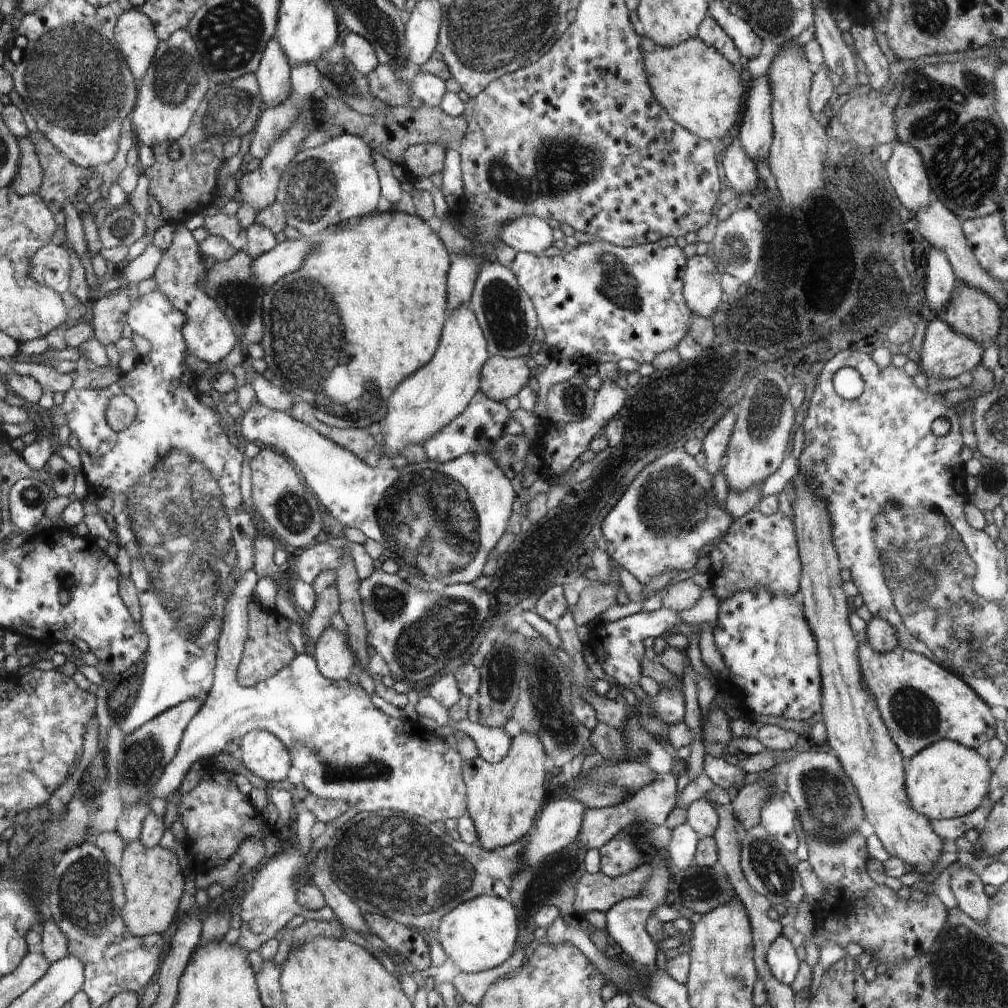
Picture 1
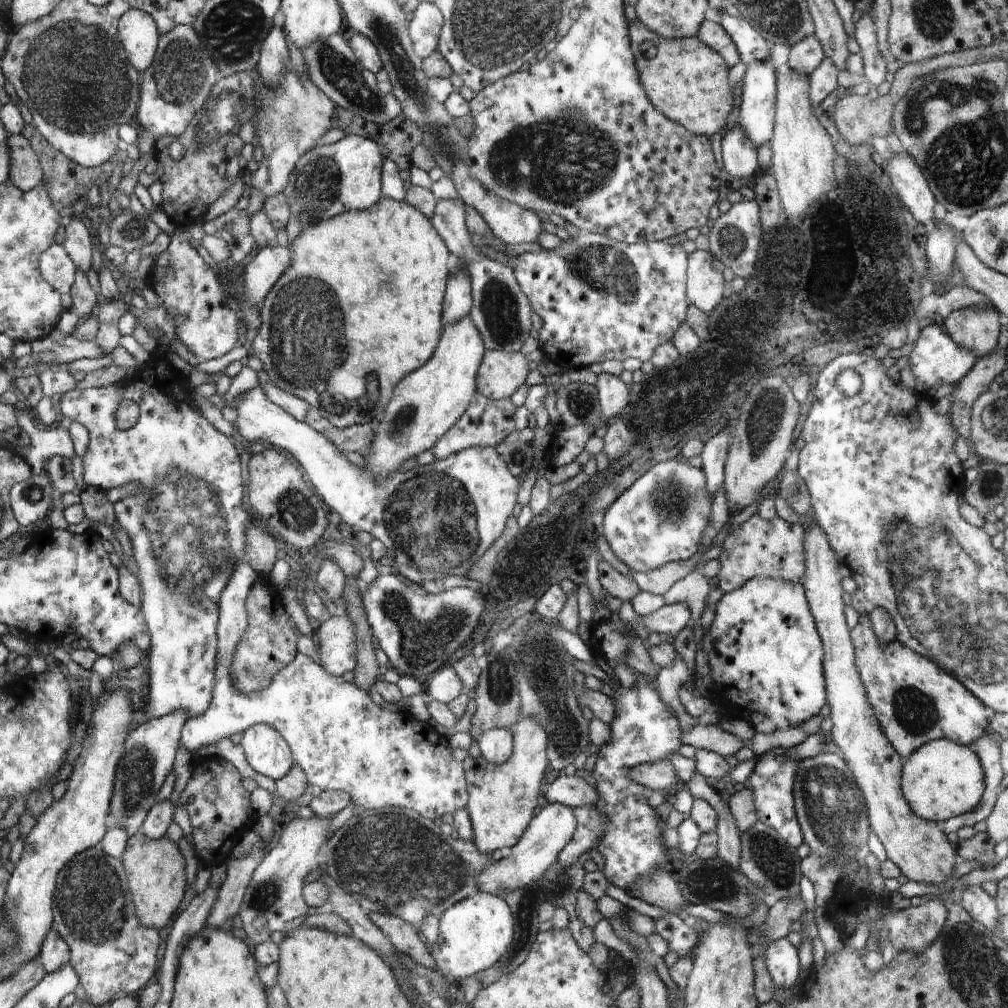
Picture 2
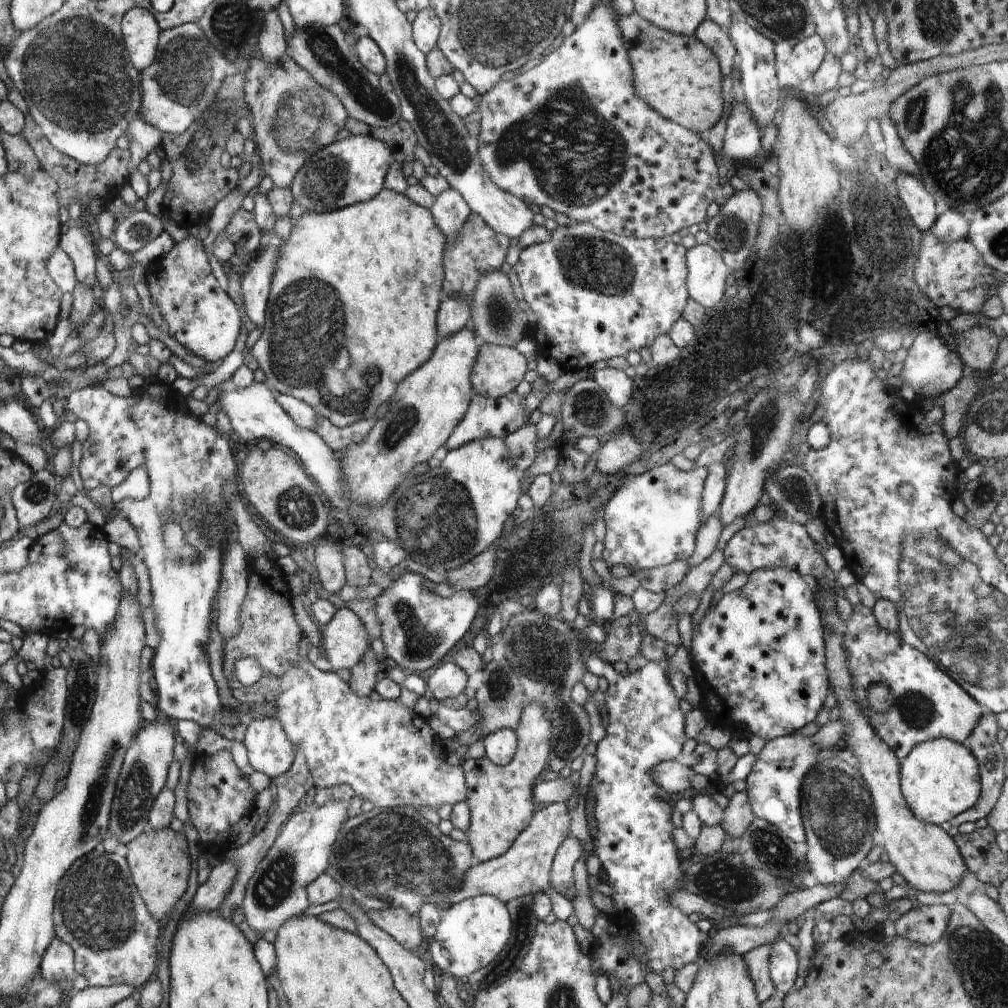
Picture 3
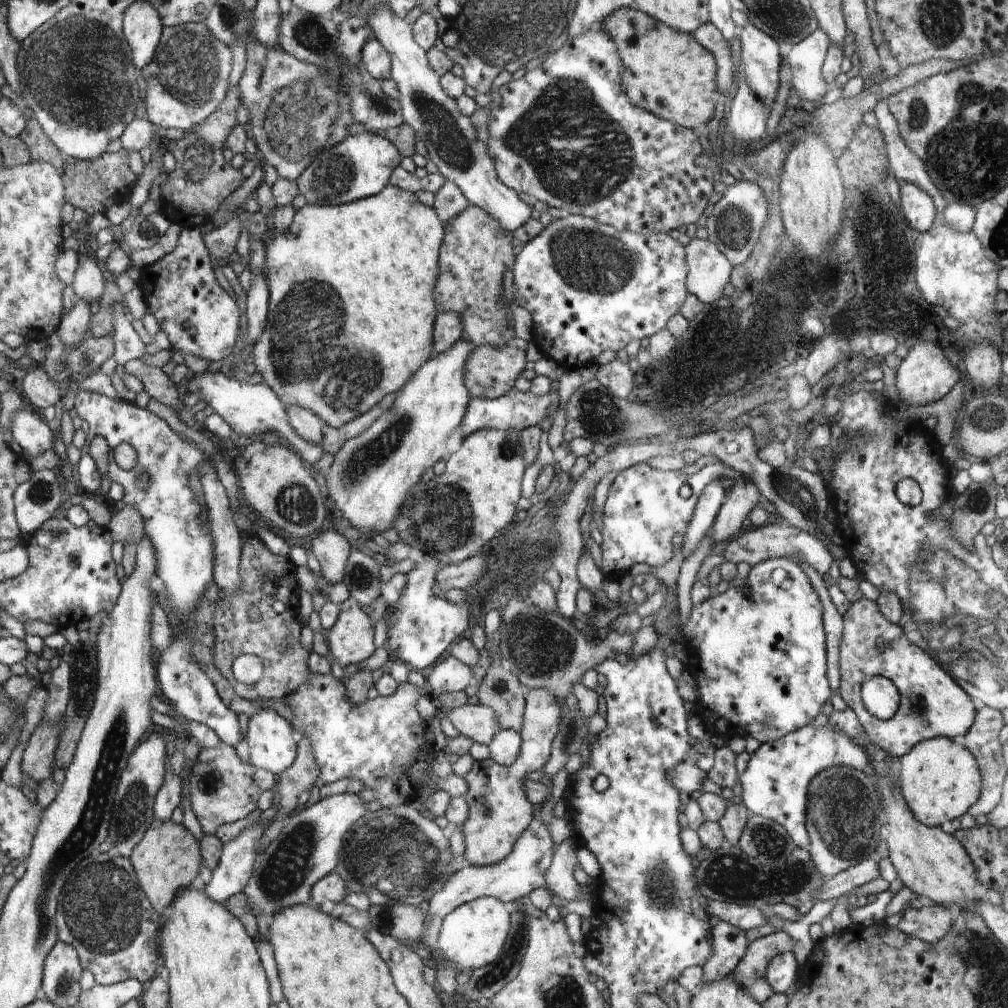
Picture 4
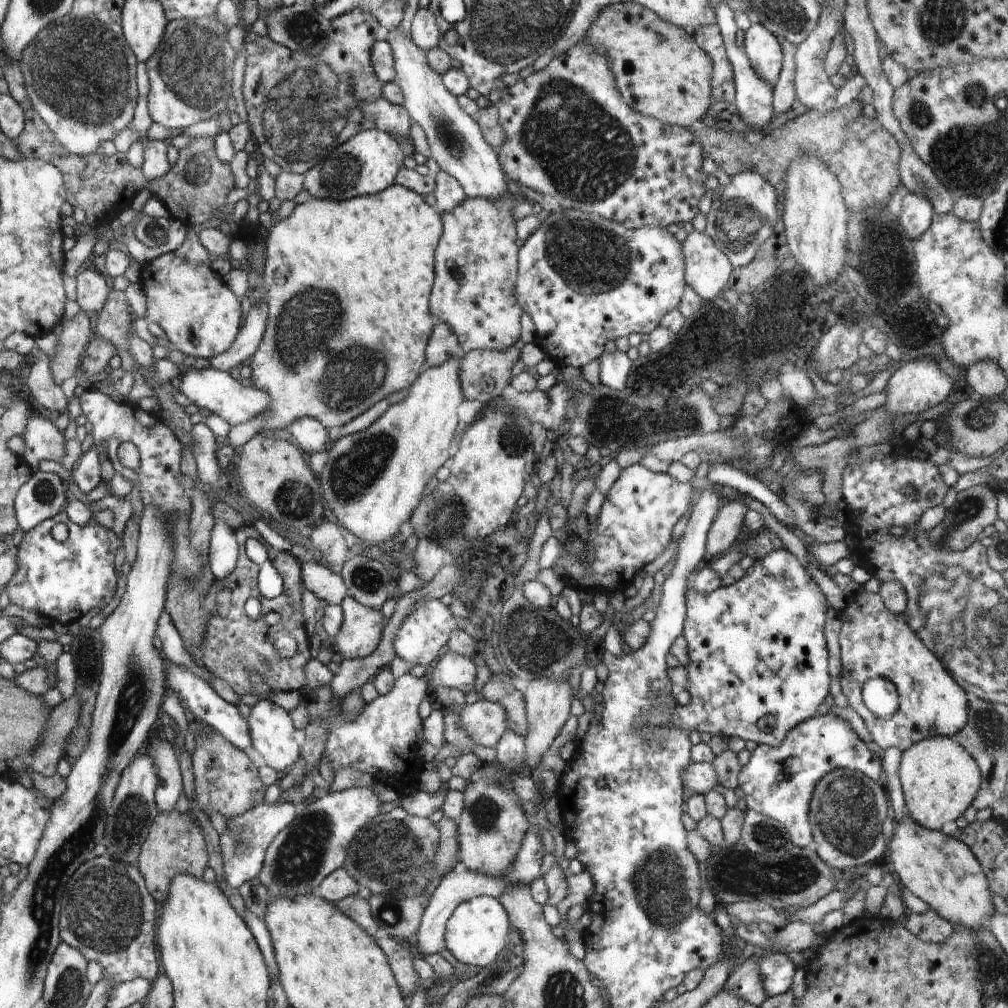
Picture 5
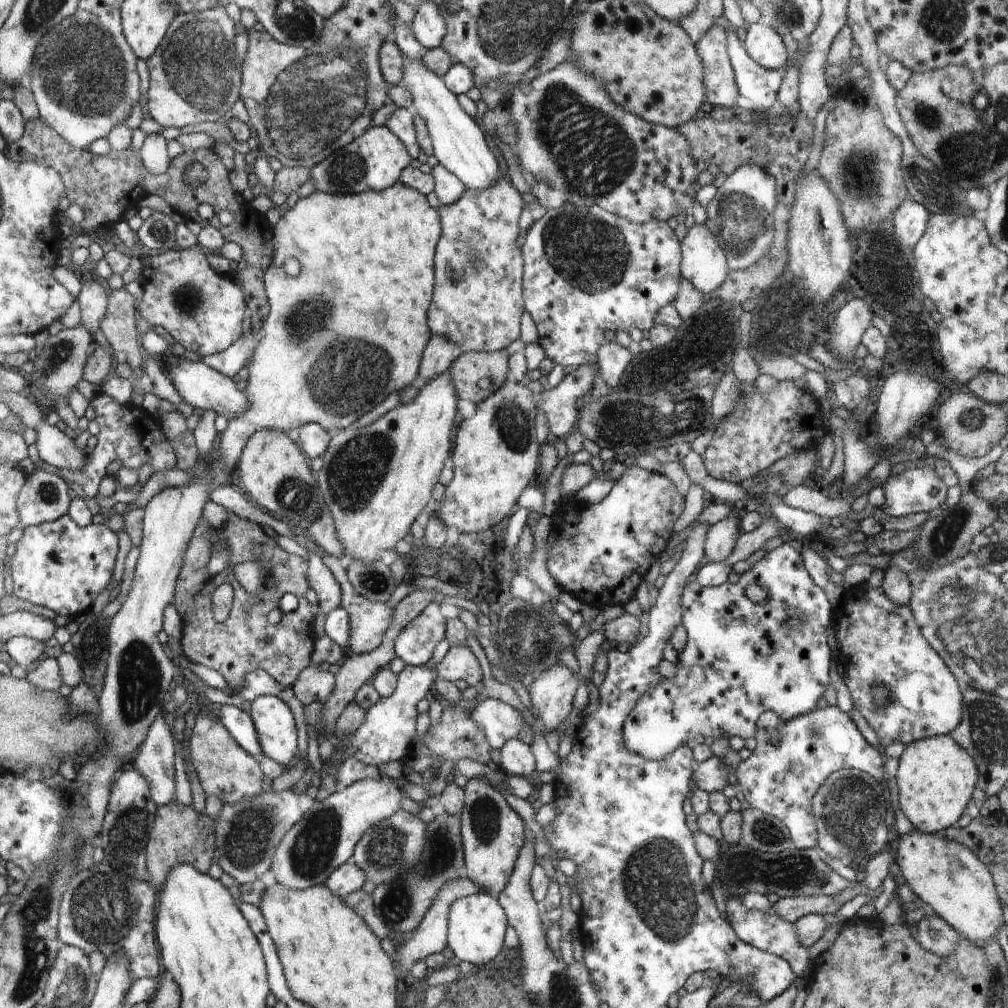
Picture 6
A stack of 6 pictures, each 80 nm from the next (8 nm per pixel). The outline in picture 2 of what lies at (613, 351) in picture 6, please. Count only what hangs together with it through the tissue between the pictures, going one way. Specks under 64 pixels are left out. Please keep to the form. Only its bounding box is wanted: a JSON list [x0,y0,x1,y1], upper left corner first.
[595,372,629,420]

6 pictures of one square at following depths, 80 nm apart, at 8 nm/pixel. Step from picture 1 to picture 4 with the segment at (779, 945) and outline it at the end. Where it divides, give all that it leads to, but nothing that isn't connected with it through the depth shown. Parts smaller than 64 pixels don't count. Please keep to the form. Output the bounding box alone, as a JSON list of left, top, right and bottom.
[765,950,800,993]

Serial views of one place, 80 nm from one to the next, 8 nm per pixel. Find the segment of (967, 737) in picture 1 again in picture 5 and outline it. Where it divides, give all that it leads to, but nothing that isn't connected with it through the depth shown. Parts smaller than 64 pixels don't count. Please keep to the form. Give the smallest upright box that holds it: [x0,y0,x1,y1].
[838,588,967,753]

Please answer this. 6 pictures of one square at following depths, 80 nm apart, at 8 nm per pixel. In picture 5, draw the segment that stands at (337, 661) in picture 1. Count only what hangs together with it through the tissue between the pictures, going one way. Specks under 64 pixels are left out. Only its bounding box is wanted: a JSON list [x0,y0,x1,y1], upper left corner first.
[332,595,384,659]

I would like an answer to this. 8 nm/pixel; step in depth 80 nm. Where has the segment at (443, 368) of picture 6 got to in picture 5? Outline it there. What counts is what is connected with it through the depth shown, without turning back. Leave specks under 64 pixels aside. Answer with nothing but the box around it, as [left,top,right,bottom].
[426,323,464,368]

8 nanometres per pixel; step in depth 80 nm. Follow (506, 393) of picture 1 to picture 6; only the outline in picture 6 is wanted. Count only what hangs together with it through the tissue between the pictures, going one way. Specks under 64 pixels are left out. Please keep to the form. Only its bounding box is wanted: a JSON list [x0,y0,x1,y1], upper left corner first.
[449,349,508,404]

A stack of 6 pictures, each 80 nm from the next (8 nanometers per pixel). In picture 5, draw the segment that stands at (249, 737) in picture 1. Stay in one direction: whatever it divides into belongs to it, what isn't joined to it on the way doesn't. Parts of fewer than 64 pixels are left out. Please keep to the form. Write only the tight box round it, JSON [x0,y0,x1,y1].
[248,699,300,775]

